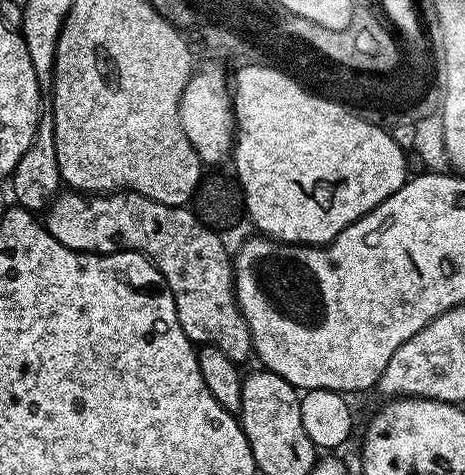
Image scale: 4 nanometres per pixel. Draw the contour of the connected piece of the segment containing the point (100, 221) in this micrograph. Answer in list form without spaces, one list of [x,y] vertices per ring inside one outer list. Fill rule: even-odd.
[[[74,191],[64,193],[48,209],[50,234],[60,243],[64,243],[64,247],[77,249],[79,253],[99,255],[123,251],[146,254],[168,283],[176,303],[178,322],[190,341],[220,347],[220,351],[224,351],[228,359],[239,363],[245,363],[252,357],[254,341],[250,338],[250,327],[236,292],[236,265],[232,260],[232,253],[230,257],[225,243],[221,241],[223,238],[217,232],[209,229],[189,208],[165,205],[142,197],[139,193],[115,191],[109,195],[91,197]]]

